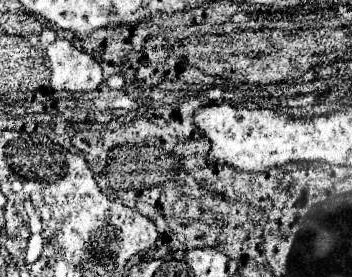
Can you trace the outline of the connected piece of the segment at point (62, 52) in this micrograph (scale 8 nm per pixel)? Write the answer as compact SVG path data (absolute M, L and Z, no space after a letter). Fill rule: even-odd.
M56 38L48 48L50 58L50 86L54 90L70 90L70 92L86 92L98 88L104 82L100 64L78 50L70 40Z

